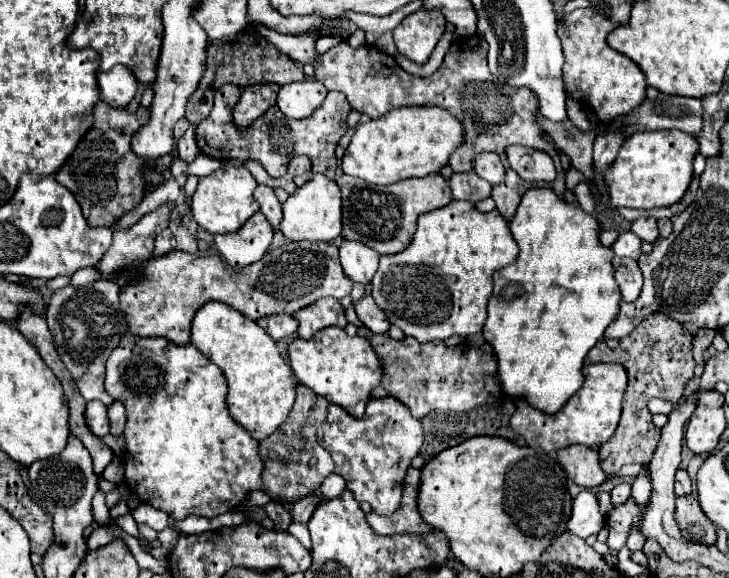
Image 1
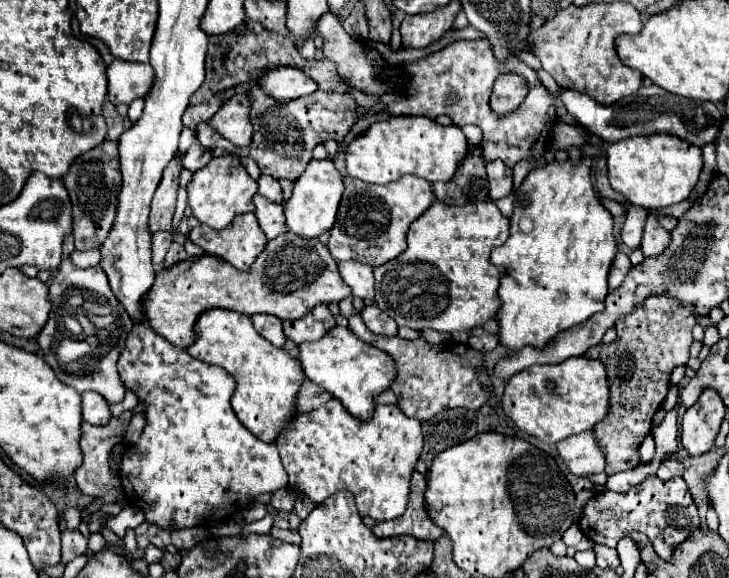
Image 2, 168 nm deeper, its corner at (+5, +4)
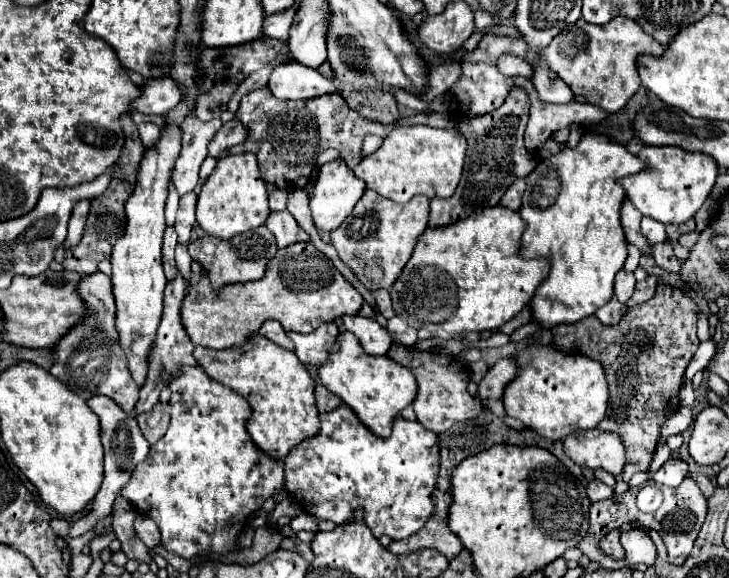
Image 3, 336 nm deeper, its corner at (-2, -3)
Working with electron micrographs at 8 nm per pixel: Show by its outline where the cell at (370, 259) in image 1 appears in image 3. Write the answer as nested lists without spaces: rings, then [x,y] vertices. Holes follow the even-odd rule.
[[[381,289],[381,291],[371,291],[373,299],[375,299],[375,305],[379,309],[379,313],[385,317],[385,319],[391,319],[395,317],[395,311],[391,307],[391,297],[389,297],[389,291],[387,289]]]

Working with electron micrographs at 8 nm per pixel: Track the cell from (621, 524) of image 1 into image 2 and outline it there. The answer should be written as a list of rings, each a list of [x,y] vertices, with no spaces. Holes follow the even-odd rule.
[[[652,476],[650,480],[644,480],[644,484],[634,486],[624,494],[610,490],[596,492],[586,502],[580,516],[580,530],[594,544],[616,548],[618,540],[626,536],[626,532],[638,530],[652,540],[656,554],[666,562],[672,558],[674,546],[686,540],[686,536],[690,536],[694,528],[698,528],[698,510],[682,478],[662,482],[656,476]]]

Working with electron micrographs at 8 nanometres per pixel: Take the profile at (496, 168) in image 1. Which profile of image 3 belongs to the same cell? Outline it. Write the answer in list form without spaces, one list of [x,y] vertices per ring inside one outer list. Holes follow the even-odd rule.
[[[515,179],[513,185],[505,191],[505,195],[501,197],[501,205],[513,209],[513,211],[519,211],[521,207],[521,195],[525,191],[525,179]]]

